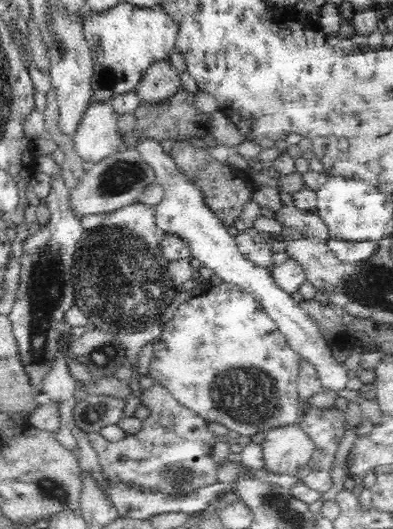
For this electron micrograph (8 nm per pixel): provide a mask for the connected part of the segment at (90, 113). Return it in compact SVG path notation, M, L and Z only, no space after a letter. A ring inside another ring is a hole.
M94 102L88 107L74 137L75 150L85 166L96 165L101 159L118 152L117 121L111 102Z

